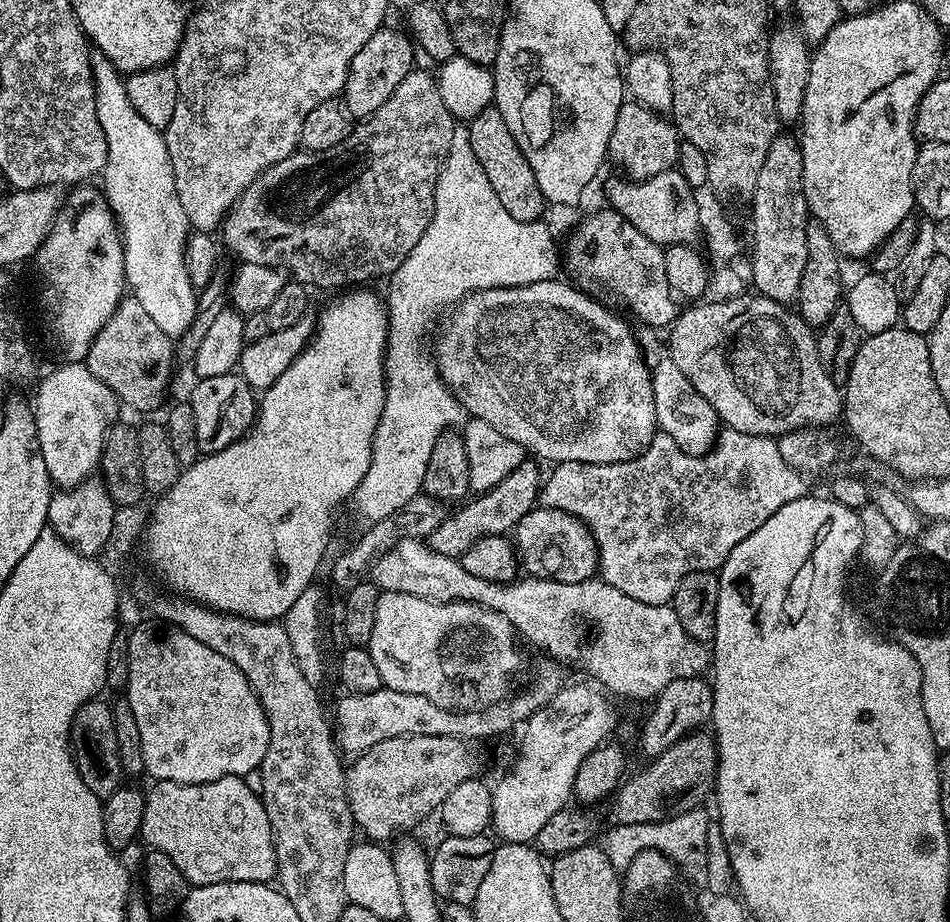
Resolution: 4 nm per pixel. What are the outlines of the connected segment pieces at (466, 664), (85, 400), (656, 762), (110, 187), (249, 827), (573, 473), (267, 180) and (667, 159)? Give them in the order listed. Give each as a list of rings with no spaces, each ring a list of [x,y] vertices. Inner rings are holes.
[[[381,592],[378,611],[374,614],[374,630],[367,650],[378,666],[384,687],[406,694],[424,695],[435,702],[448,702],[460,687],[480,687],[481,705],[499,704],[509,695],[508,687],[520,668],[520,648],[516,631],[502,614],[486,610],[480,604],[466,602],[430,602],[414,594]]]
[[[64,362],[61,368],[56,368],[40,384],[34,400],[34,415],[36,417],[36,437],[42,450],[42,459],[46,461],[46,470],[50,474],[53,485],[57,489],[76,488],[93,475],[92,472],[101,463],[106,451],[104,439],[110,429],[118,423],[116,415],[122,411],[122,405],[117,400],[110,386],[106,386],[89,370],[84,362]]]
[[[697,730],[684,736],[674,746],[670,746],[661,756],[649,759],[648,768],[644,768],[636,777],[625,779],[621,783],[614,799],[611,801],[612,812],[616,815],[617,825],[632,825],[638,823],[656,823],[680,815],[692,808],[699,808],[704,799],[713,795],[716,787],[716,738],[704,730]]]
[[[99,54],[92,56],[92,81],[96,84],[96,113],[98,114],[98,122],[102,126],[104,137],[106,138],[106,146],[108,147],[108,161],[105,162],[102,173],[102,179],[104,179],[102,192],[108,201],[108,207],[112,209],[116,222],[120,226],[120,235],[124,237],[124,274],[127,287],[130,289],[131,295],[135,300],[145,308],[146,314],[150,314],[150,318],[154,318],[154,323],[157,324],[158,330],[162,330],[170,338],[179,338],[188,331],[188,326],[196,319],[198,289],[192,284],[191,278],[188,277],[185,252],[190,237],[190,225],[186,216],[186,210],[182,208],[182,202],[178,198],[176,179],[174,178],[174,170],[170,162],[168,147],[164,141],[164,133],[161,129],[150,126],[150,122],[146,122],[146,118],[142,118],[142,114],[138,114],[138,110],[134,110],[134,106],[130,106],[130,98],[126,94],[126,86],[124,85],[125,77],[105,56]]]
[[[227,776],[205,784],[179,784],[173,780],[157,780],[151,786],[153,788],[147,789],[144,798],[144,817],[140,823],[139,839],[145,840],[151,851],[166,854],[166,858],[170,858],[170,862],[174,862],[174,866],[178,866],[178,870],[182,870],[182,874],[187,878],[189,885],[199,886],[201,884],[217,884],[218,882],[258,882],[259,884],[266,884],[276,876],[276,842],[272,837],[270,818],[266,814],[266,806],[260,793],[250,790],[245,777]]]
[[[725,427],[721,431],[718,437],[718,451],[707,452],[705,456],[686,454],[676,445],[674,438],[658,434],[648,443],[647,448],[632,460],[617,464],[566,462],[565,464],[556,464],[553,469],[549,476],[547,473],[546,479],[543,481],[538,497],[539,503],[546,508],[562,510],[583,522],[591,530],[593,538],[596,539],[599,579],[614,586],[614,590],[622,590],[622,594],[630,594],[630,598],[638,598],[638,602],[646,602],[647,604],[669,603],[672,595],[678,590],[678,582],[682,582],[682,578],[686,578],[686,574],[716,572],[726,562],[726,558],[730,558],[730,550],[734,550],[734,546],[738,546],[738,542],[742,542],[742,538],[750,538],[750,534],[754,534],[754,530],[758,530],[758,526],[762,526],[762,522],[766,522],[766,518],[770,518],[770,514],[778,514],[778,510],[782,510],[782,506],[786,506],[786,502],[794,502],[809,491],[808,484],[804,481],[807,479],[801,472],[791,468],[786,462],[786,458],[782,458],[773,437],[742,434],[730,427]]]
[[[413,70],[402,78],[398,90],[378,110],[373,116],[367,117],[363,122],[357,123],[353,127],[351,134],[331,152],[309,152],[307,150],[297,150],[292,155],[282,158],[282,162],[272,164],[254,182],[250,184],[241,196],[233,204],[228,215],[224,217],[222,233],[224,232],[224,244],[237,256],[237,261],[245,264],[257,264],[258,266],[270,266],[278,268],[285,273],[293,272],[295,279],[305,286],[316,288],[340,288],[343,284],[356,284],[352,286],[364,286],[367,280],[380,280],[391,277],[392,273],[406,262],[410,250],[418,246],[418,238],[426,234],[426,226],[434,218],[434,198],[436,197],[436,183],[440,177],[442,166],[450,154],[450,142],[454,139],[454,130],[458,127],[458,121],[446,110],[446,102],[442,100],[440,88],[436,84],[436,76],[433,73],[419,72]]]
[[[626,102],[618,110],[614,134],[610,134],[608,160],[616,163],[625,172],[623,175],[633,181],[649,180],[651,176],[673,171],[677,167],[681,141],[682,137],[671,119],[641,104]]]

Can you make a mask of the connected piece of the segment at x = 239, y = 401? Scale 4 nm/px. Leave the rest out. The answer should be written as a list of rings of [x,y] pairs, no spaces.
[[[235,371],[197,379],[192,389],[190,403],[194,410],[194,426],[198,426],[198,446],[201,453],[226,450],[226,446],[248,435],[255,425],[258,415],[257,393]]]

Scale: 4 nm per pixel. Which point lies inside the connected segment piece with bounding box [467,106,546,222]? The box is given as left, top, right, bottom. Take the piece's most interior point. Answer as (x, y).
(506, 168)

